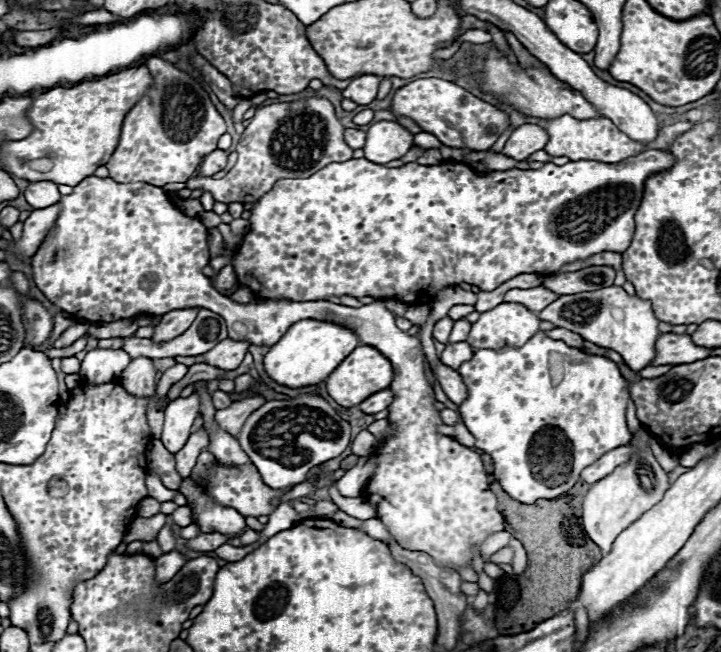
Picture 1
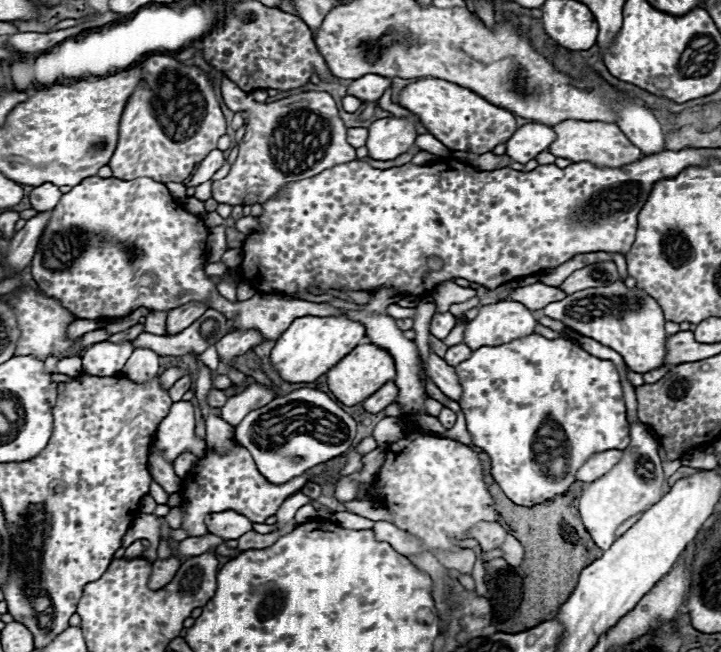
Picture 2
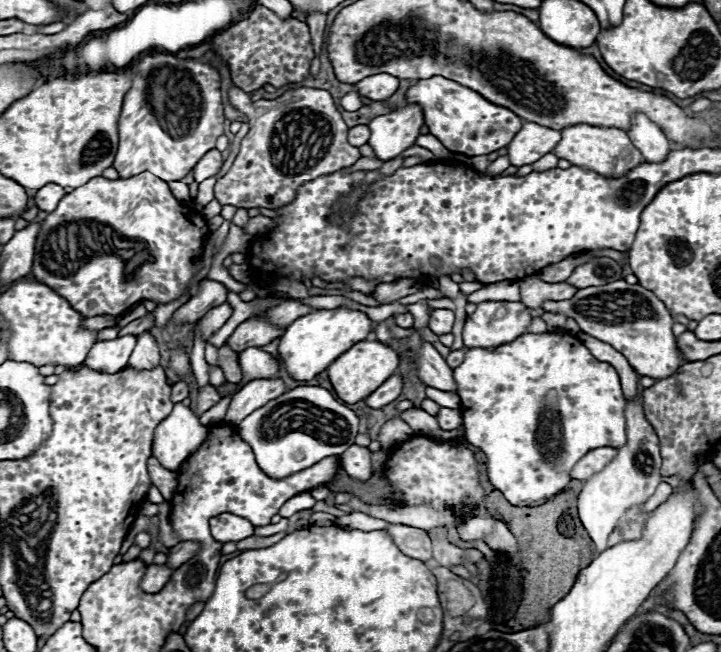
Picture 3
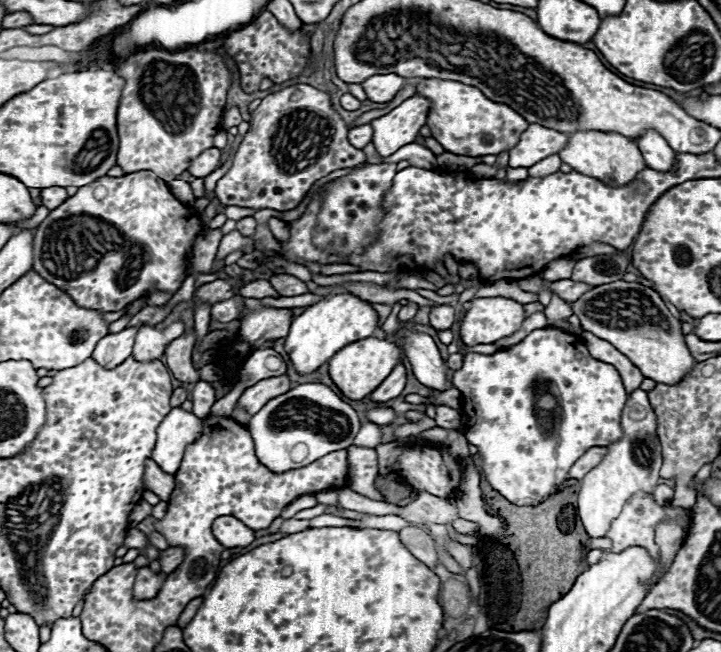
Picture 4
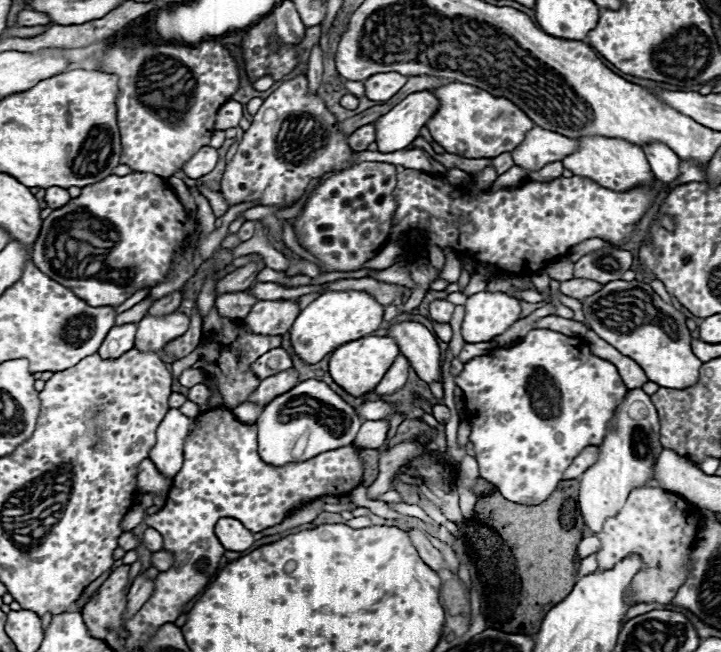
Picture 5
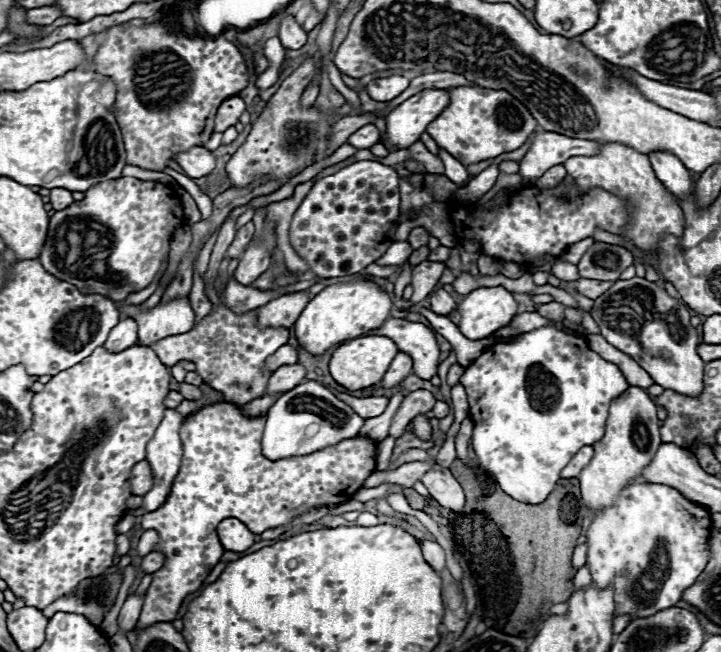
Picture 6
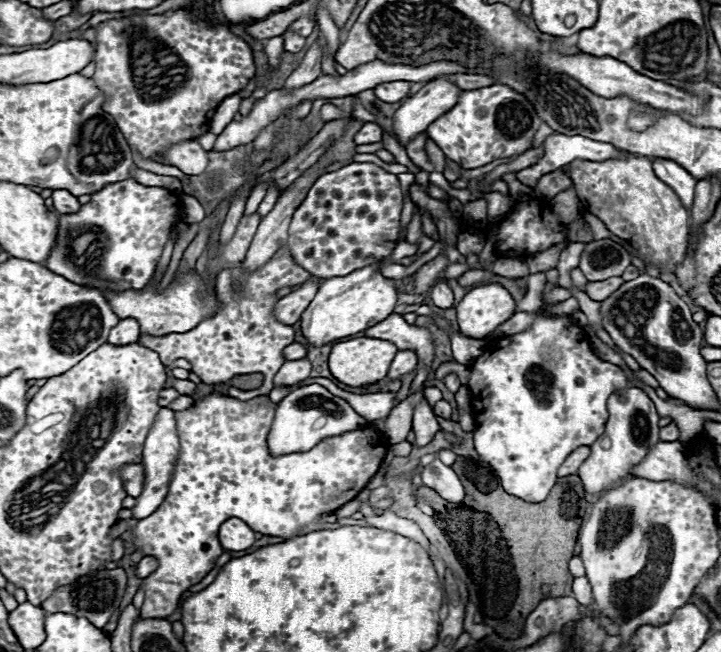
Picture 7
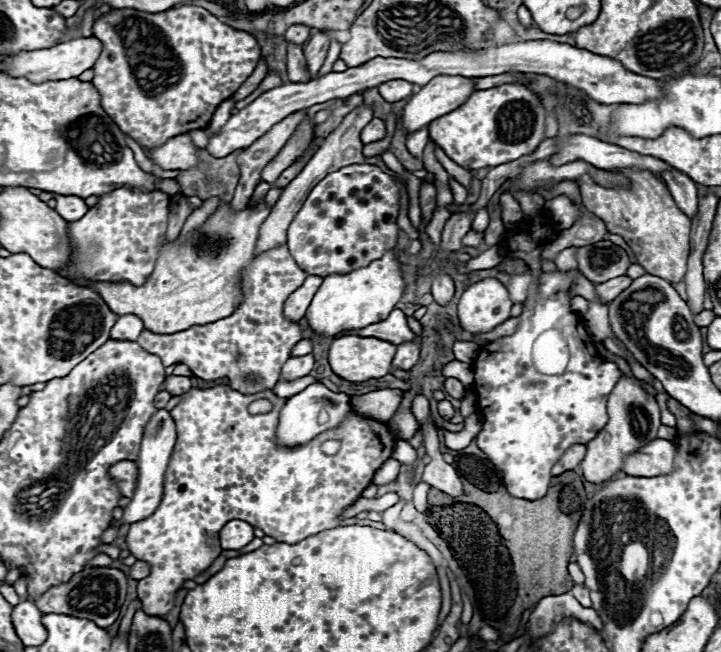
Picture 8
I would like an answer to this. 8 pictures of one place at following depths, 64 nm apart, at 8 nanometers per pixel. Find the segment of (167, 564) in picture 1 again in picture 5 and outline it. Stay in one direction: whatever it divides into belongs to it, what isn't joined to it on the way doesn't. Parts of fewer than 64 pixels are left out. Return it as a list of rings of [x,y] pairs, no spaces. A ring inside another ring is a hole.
[[[140,574],[134,580],[134,584],[132,584],[130,592],[128,592],[128,602],[126,602],[126,610],[124,610],[126,620],[132,618],[144,606],[144,602],[150,598],[152,590],[154,590],[154,580],[146,580],[144,574]]]

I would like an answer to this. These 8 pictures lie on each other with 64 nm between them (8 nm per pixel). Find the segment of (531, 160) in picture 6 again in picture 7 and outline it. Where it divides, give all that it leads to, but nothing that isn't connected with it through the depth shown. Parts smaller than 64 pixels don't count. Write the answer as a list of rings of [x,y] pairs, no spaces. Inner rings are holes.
[[[552,134],[544,142],[544,156],[538,164],[522,170],[516,178],[526,186],[536,186],[538,178],[554,172],[558,168],[568,166],[574,160],[590,160],[590,162],[606,162],[616,158],[626,158],[626,152],[618,150],[612,144],[590,140],[586,136],[566,136],[566,134]]]

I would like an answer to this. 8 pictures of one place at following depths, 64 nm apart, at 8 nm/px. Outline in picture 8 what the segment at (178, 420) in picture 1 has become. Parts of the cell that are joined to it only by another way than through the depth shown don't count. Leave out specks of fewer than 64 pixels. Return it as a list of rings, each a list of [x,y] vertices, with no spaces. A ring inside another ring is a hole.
[[[158,410],[150,422],[144,426],[144,436],[140,442],[140,452],[136,458],[136,466],[138,466],[138,480],[136,480],[136,490],[134,496],[130,498],[128,506],[124,506],[124,516],[120,520],[112,520],[112,528],[120,528],[124,524],[132,524],[138,522],[146,516],[150,516],[156,508],[158,502],[162,500],[162,486],[164,486],[164,472],[170,460],[170,454],[174,450],[176,444],[176,426],[174,420],[170,416],[168,410]]]

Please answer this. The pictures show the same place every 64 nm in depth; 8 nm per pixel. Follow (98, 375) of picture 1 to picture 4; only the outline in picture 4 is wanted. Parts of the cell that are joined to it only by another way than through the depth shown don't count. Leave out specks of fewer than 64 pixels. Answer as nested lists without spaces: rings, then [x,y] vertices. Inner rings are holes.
[[[124,328],[116,334],[108,334],[98,342],[92,358],[100,366],[114,368],[118,366],[118,362],[124,362],[132,354],[134,338],[136,338],[136,328]]]

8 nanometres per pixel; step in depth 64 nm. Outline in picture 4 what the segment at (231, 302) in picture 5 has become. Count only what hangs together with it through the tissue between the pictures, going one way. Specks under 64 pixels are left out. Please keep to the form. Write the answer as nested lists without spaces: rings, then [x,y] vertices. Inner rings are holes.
[[[232,296],[232,298],[216,302],[212,306],[212,318],[218,320],[218,322],[232,322],[240,316],[242,308],[244,308],[244,298],[242,296]]]

